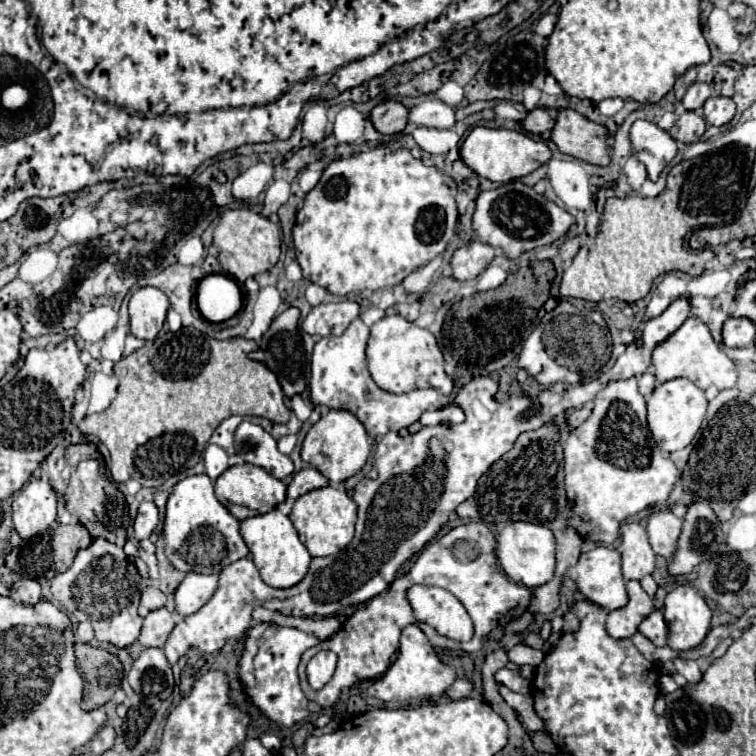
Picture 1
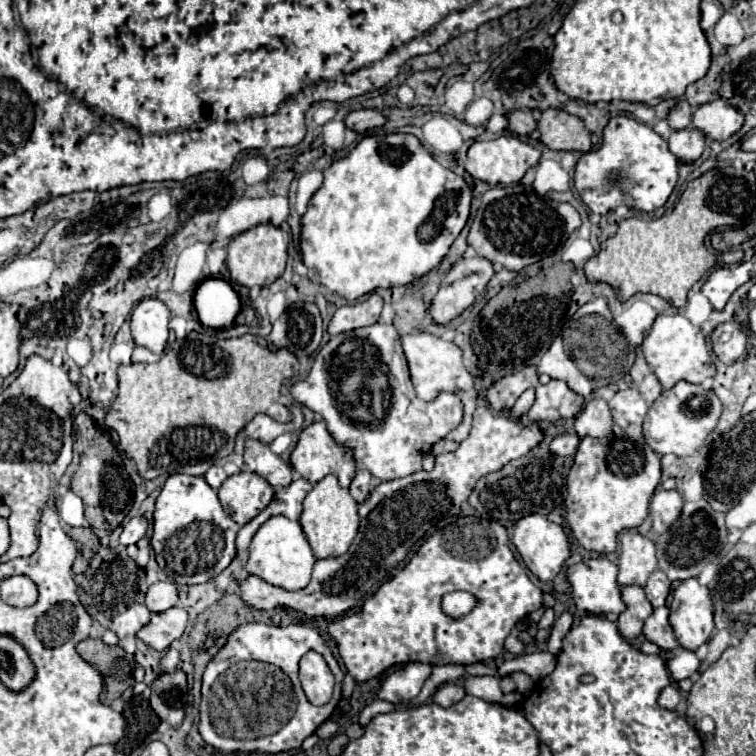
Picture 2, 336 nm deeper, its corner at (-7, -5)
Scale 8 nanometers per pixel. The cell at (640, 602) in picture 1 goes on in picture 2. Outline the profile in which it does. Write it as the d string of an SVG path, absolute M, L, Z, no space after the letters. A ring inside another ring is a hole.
M628 585L622 589L622 599L626 603L626 611L618 619L618 631L624 639L634 641L642 633L642 625L646 617L652 615L652 605L644 595L644 589L638 585Z

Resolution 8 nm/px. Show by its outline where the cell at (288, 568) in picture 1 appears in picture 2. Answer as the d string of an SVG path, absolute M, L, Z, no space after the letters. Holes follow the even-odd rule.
M278 515L278 517L270 517L252 537L250 559L246 563L246 569L248 569L248 573L258 575L260 579L264 579L270 585L282 587L286 591L298 591L310 583L314 563L316 563L316 557L310 549L310 543L304 535L300 523Z

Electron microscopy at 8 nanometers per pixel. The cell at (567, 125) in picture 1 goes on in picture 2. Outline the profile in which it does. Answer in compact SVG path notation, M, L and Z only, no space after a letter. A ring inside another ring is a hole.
M546 109L538 121L540 141L548 149L558 151L582 151L588 153L592 149L590 131L584 121L576 115L570 115L562 109Z

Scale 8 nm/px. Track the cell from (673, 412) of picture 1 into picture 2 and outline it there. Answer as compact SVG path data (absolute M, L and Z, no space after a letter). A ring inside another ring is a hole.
M678 381L672 389L664 391L650 407L644 419L644 439L660 455L674 453L678 457L694 455L704 446L707 437L714 431L722 413L720 399L706 391L702 385Z

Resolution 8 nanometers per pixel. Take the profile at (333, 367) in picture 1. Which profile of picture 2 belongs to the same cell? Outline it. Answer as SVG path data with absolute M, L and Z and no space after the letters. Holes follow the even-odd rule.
M370 325L360 329L360 335L336 335L318 351L310 375L292 387L292 397L322 415L328 431L340 443L348 443L354 449L354 457L360 469L368 469L380 481L392 481L406 477L422 469L422 455L432 449L432 445L444 439L462 421L462 401L454 393L440 393L434 401L422 401L416 397L408 373L408 363L400 345L400 335L394 325ZM348 339L362 339L370 343L382 363L388 367L388 391L390 399L366 399L366 395L338 395L330 387L330 357Z

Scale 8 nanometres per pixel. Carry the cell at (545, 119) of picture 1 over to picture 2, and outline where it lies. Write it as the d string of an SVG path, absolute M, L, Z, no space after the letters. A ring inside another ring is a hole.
M512 111L508 115L508 121L510 121L508 129L516 135L522 135L522 137L534 133L536 127L538 127L538 121L534 119L532 111Z

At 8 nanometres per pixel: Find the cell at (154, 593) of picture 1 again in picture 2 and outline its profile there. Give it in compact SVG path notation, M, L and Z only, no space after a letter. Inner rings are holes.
M160 581L160 583L150 585L150 589L146 593L146 605L152 613L160 613L160 611L166 611L166 609L178 605L176 585L172 581Z

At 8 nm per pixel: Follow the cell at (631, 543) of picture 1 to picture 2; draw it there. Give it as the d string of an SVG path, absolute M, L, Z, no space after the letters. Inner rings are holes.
M626 529L620 535L620 557L618 557L618 583L624 585L646 585L646 579L656 571L656 547L636 529Z

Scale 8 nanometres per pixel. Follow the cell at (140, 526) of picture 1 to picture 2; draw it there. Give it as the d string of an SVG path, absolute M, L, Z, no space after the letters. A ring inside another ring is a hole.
M142 515L134 517L128 523L124 523L124 531L120 535L120 543L122 545L134 545L146 535L146 531L148 531L148 521Z

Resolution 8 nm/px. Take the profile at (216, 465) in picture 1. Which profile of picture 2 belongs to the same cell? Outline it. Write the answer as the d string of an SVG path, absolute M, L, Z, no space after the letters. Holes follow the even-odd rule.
M212 465L212 467L206 471L206 475L204 475L204 479L208 481L208 485L210 485L212 489L218 489L218 487L224 483L226 477L228 477L228 475L226 475L226 471L224 471L220 465Z

